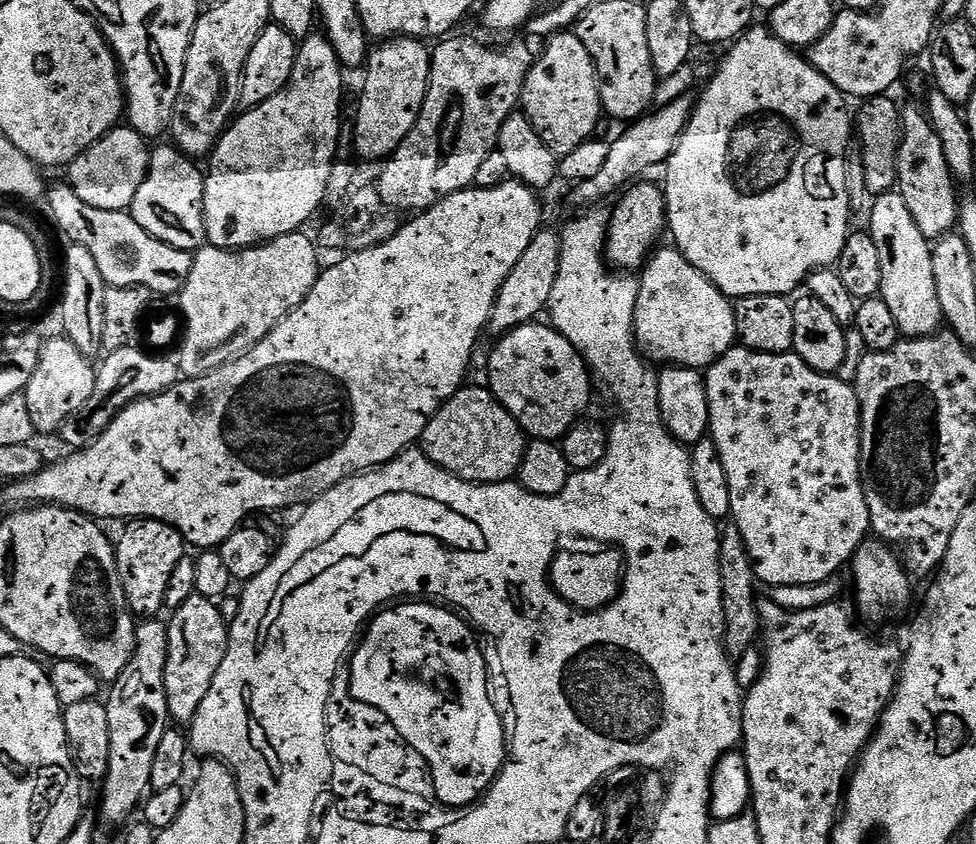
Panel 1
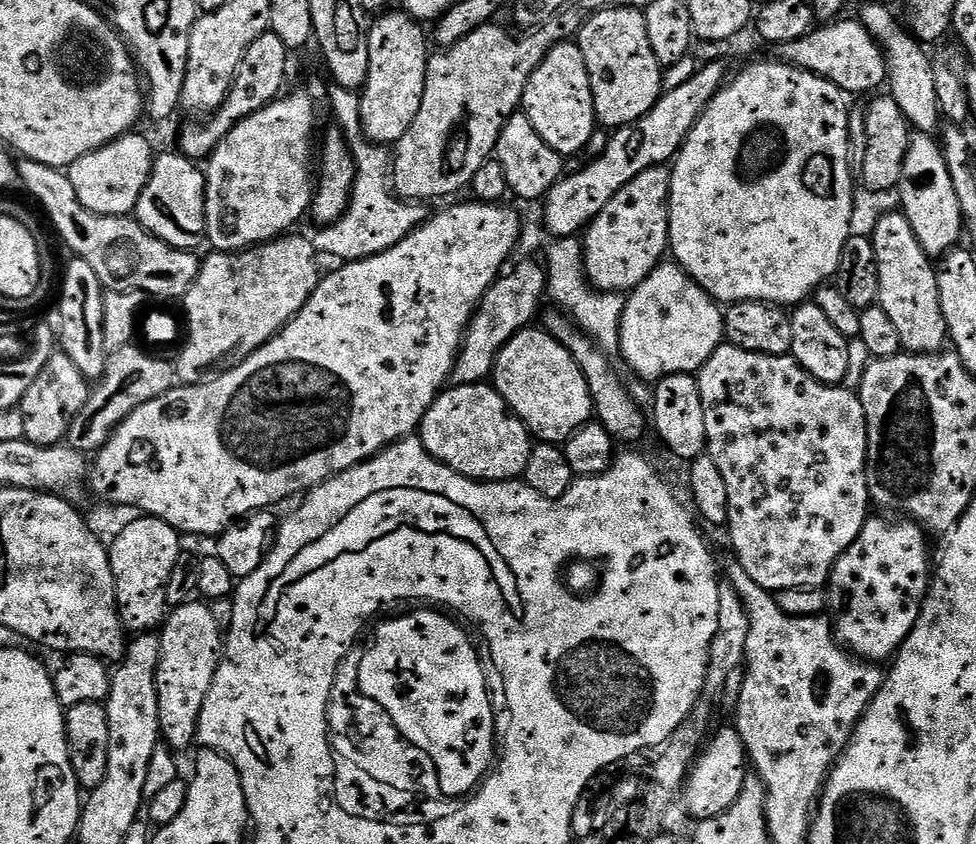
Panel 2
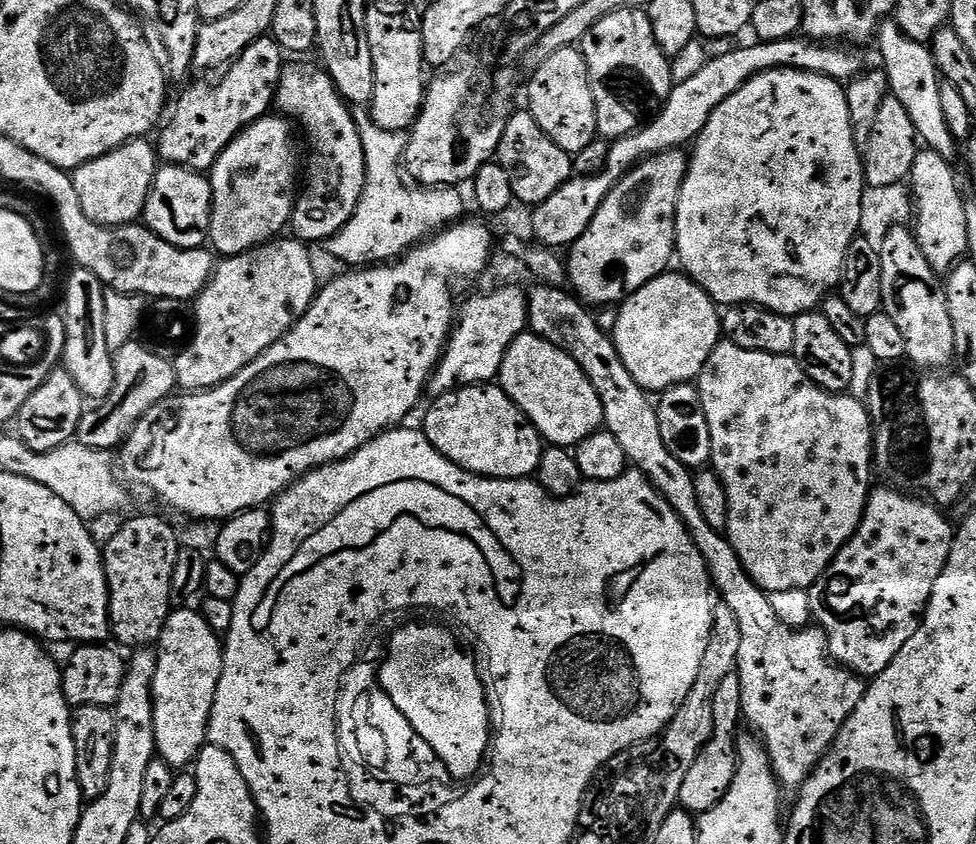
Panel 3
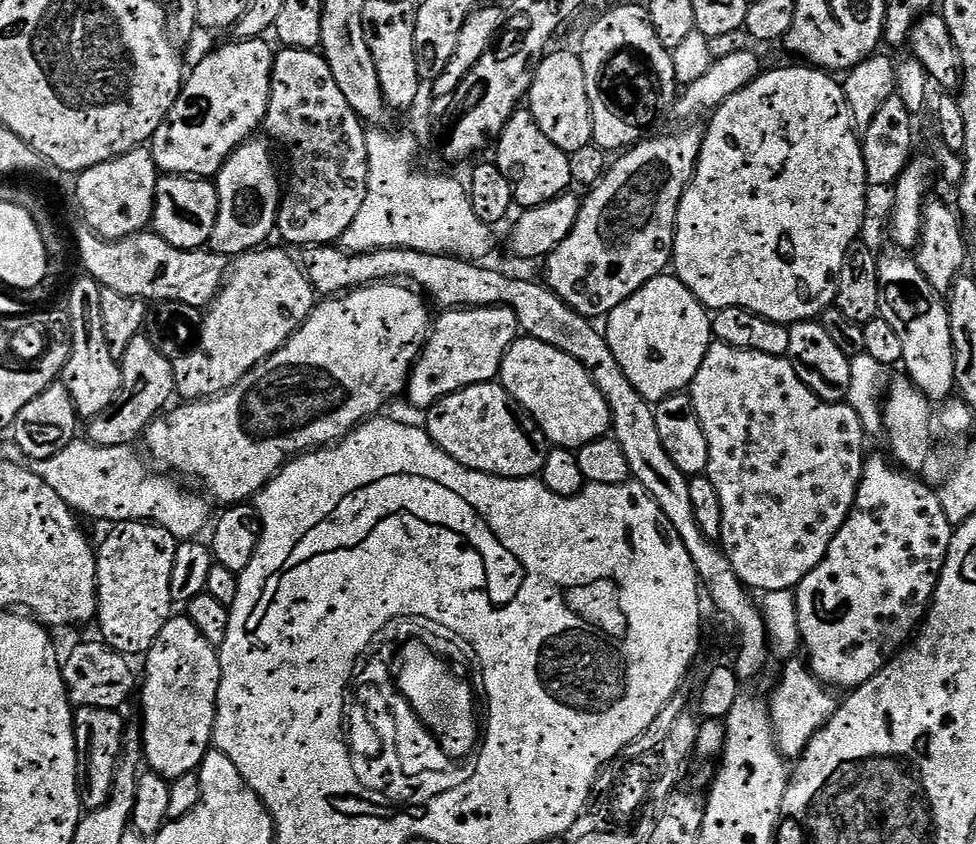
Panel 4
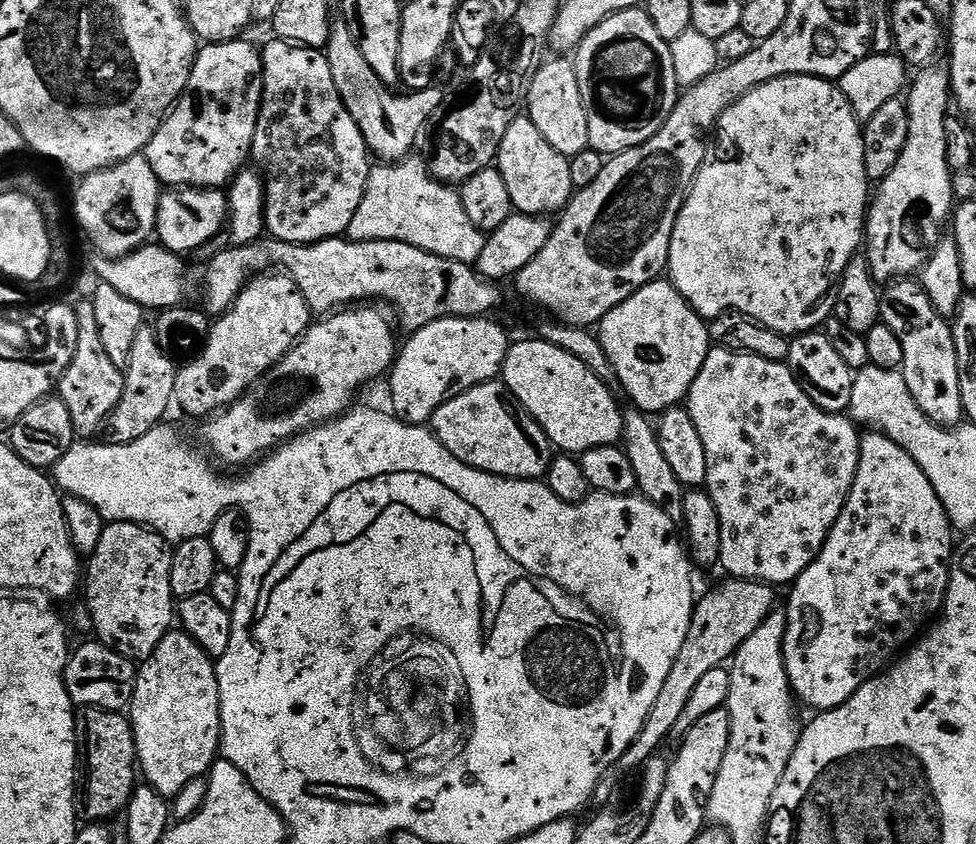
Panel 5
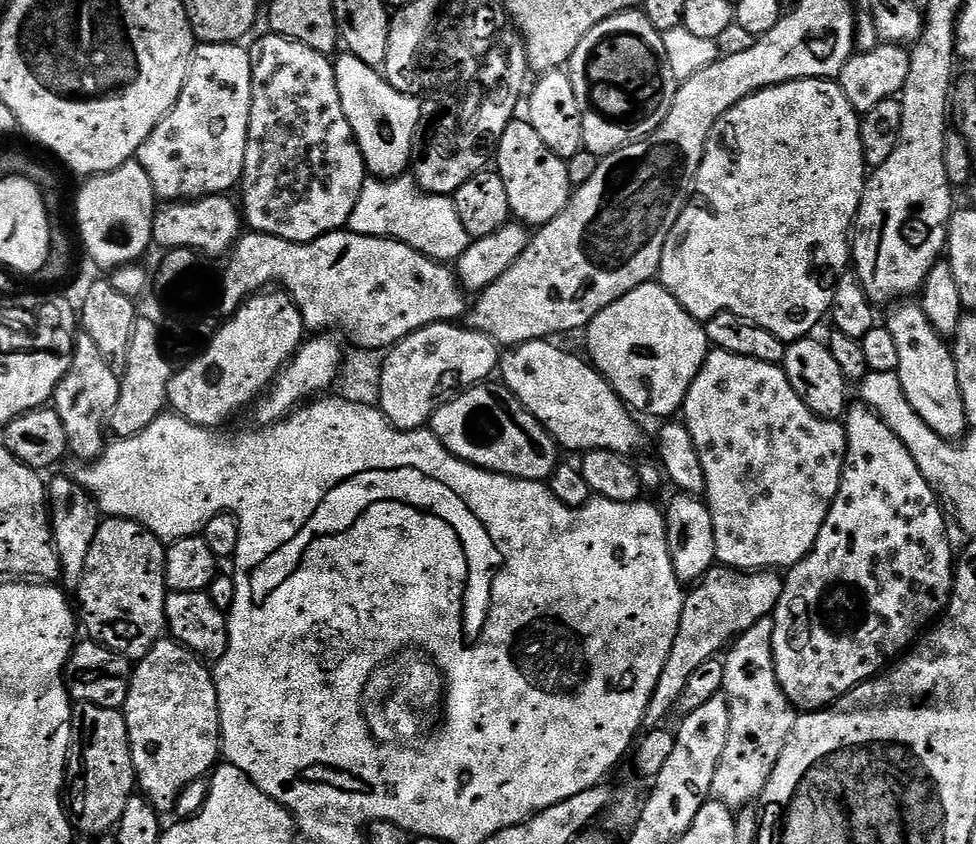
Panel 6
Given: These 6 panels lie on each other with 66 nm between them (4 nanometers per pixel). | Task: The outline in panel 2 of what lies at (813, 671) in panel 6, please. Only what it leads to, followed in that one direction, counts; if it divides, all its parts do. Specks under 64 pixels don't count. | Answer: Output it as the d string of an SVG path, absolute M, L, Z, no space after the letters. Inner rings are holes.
M872 514L856 541L838 558L828 575L826 604L830 612L832 608L830 619L836 638L849 653L869 662L881 662L895 657L900 651L910 630L914 630L924 608L924 599L928 597L930 569L934 564L934 560L928 557L928 539L929 533L911 518L892 519L884 514Z

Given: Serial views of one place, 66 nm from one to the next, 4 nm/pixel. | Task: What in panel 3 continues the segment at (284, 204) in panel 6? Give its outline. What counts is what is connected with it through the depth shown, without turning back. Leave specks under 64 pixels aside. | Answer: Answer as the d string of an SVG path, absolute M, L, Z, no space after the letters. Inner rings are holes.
M285 63L276 87L274 108L295 122L308 139L308 161L302 164L302 183L292 208L290 232L297 240L323 242L342 230L364 193L366 154L348 102L323 67Z

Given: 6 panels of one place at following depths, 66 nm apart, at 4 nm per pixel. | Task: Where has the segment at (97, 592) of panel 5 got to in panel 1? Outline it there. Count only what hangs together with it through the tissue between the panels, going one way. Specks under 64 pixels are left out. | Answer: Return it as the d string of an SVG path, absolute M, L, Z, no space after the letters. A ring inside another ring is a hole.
M136 518L129 523L122 542L115 545L115 549L118 574L128 609L137 618L159 617L165 611L164 599L170 574L174 574L174 566L178 566L178 562L186 554L184 535L161 520Z

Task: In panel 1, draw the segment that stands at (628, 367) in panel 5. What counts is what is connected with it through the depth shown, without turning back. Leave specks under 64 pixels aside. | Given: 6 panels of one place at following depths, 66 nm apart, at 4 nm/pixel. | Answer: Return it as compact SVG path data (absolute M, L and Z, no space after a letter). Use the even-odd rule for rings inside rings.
M657 247L653 251L639 277L640 289L632 327L636 334L636 343L649 361L661 360L661 365L664 366L707 370L712 367L715 360L722 358L737 343L736 309L733 301L724 296L722 290L718 290L718 286L714 286L714 282L706 278L706 274L694 270L694 266L686 262L686 258L676 247L664 247Z

